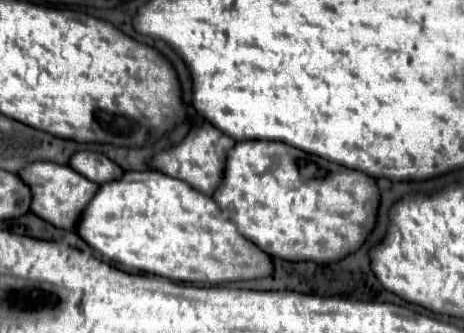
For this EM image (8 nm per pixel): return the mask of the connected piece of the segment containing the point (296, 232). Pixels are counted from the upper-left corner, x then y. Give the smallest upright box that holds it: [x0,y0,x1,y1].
[212,140,378,262]

